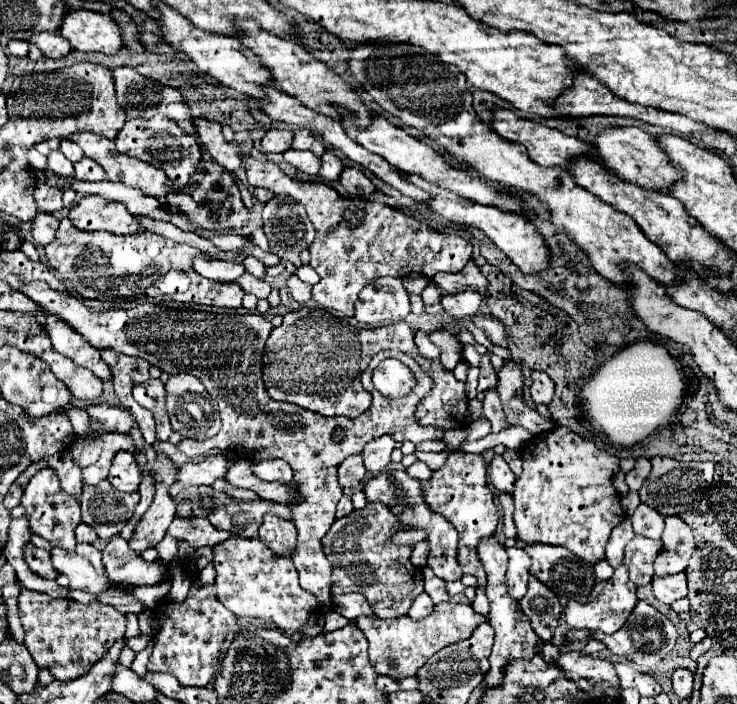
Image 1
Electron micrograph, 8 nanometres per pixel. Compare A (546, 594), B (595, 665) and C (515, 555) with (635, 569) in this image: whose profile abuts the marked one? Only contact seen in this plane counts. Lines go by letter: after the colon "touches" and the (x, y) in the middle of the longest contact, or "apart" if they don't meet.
A: apart
B: apart
C: apart

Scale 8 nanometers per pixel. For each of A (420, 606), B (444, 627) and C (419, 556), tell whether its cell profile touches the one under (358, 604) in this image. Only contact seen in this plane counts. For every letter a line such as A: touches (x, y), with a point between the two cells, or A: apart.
A: apart
B: touches (362, 615)
C: apart

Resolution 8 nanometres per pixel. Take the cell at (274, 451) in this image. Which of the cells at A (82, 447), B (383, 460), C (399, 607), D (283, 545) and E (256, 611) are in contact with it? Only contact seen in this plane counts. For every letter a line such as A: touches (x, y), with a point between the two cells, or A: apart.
A: apart
B: touches (377, 437)
C: touches (327, 558)
D: touches (296, 537)
E: touches (301, 586)

